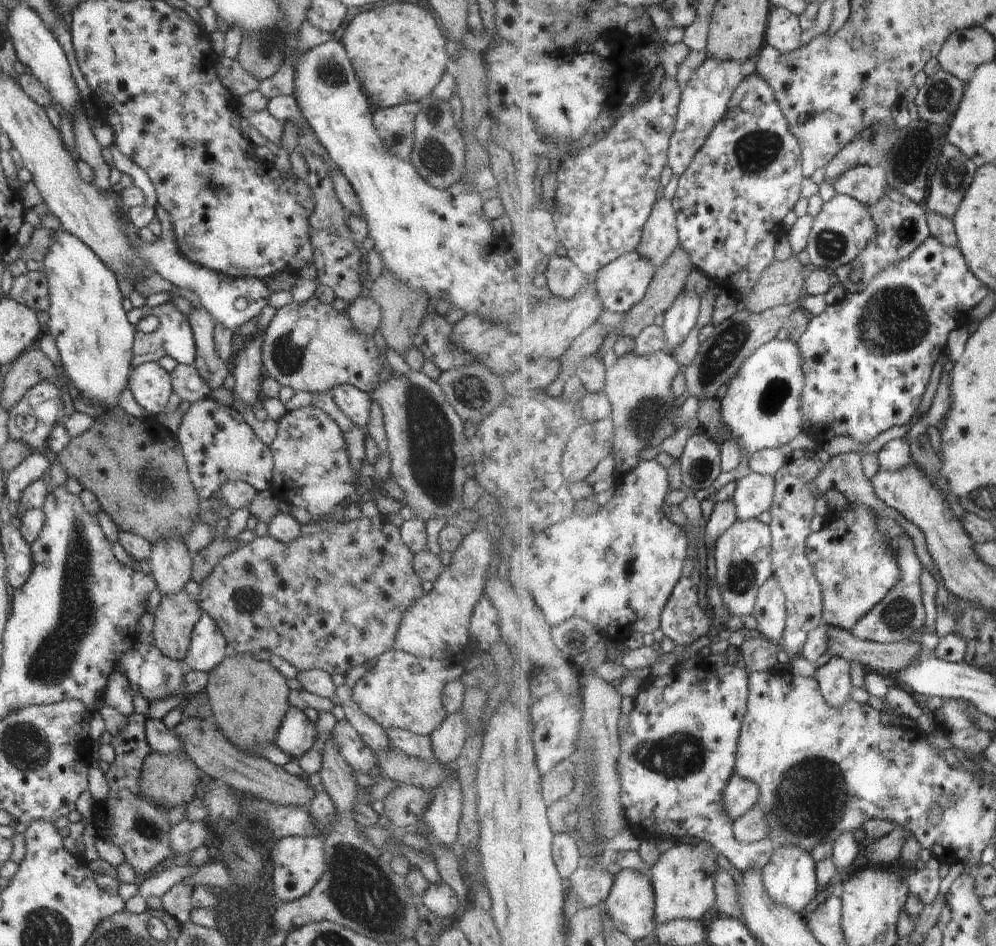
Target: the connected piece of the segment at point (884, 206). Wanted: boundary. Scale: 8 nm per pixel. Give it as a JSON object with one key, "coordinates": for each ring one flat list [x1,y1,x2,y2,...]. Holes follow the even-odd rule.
{"coordinates":[[890,186,889,190,890,192,871,208,876,224,879,225,879,235,876,238,876,242,862,256,859,256,856,260,844,265,835,272,837,282,844,286,844,288,848,288,850,293,860,292,860,290,871,286,876,276,886,271,887,268,894,266,894,264,907,259,912,252,916,252,918,248,923,246,926,240,931,238,932,229,929,224,928,208,925,208,922,204,918,204,912,198,908,198,900,190,896,190],[856,268,861,271,861,275,860,280,854,282,850,276,852,276,852,271]]}

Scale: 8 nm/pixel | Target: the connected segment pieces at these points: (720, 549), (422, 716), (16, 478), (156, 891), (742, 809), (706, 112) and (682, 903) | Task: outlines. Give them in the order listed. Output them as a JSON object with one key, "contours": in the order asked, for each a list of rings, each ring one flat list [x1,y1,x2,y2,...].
{"contours":[[[758,518,739,519,726,534,716,542,715,561,717,580,723,589,724,600,734,614,752,614,754,602,759,602,760,591,772,577,772,544,774,535,770,525]],[[392,649,379,656,376,664,351,688,352,700,384,730,401,728,428,737,447,717,441,701,442,688,462,673,463,667,449,659,418,658]],[[28,455,22,464,18,464,12,472,5,475,6,501,19,502,22,491,38,478,45,478,44,474,49,471,51,463,44,455]],[[190,863,183,866,173,865,159,874,147,877,142,884,139,884,139,893,145,899,150,898,150,896,162,898,174,884,181,883,186,877,196,873,197,870,198,868]],[[738,774,732,776,727,788,727,799,724,800,728,808,728,816,732,816,732,820,737,821,738,818,742,818,742,814,755,808,756,804,759,804,760,791,758,782]],[[708,57,693,72,683,92,676,132,669,151,669,164,673,172,681,177,691,167,696,155,703,150,715,128,730,112,731,102,740,84,759,70,758,57,748,62,718,60]],[[710,842,680,843,662,853,653,865,653,878,657,898,657,918,659,924,672,920,702,920,704,916,715,914,718,906,715,875,722,872,714,847]]]}

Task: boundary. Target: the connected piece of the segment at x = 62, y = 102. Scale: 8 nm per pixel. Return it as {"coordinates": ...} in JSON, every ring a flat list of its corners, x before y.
{"coordinates":[[19,2,8,10,8,32,14,44,17,60,32,70,32,74,42,83,42,86,50,92,52,96,52,105,62,106,66,116,72,117,72,112,78,104,81,96,79,88,74,82,74,77,70,68,70,63,66,58,66,53,58,40,54,38,52,31,46,26,46,23,28,6,22,6]]}

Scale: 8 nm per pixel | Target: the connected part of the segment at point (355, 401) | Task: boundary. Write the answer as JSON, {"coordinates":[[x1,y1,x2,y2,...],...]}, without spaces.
{"coordinates":[[346,384,336,386,328,392,332,394,332,398,335,398,336,406,350,418,352,424,356,424,360,429,367,426,372,404,371,396,368,393]]}

